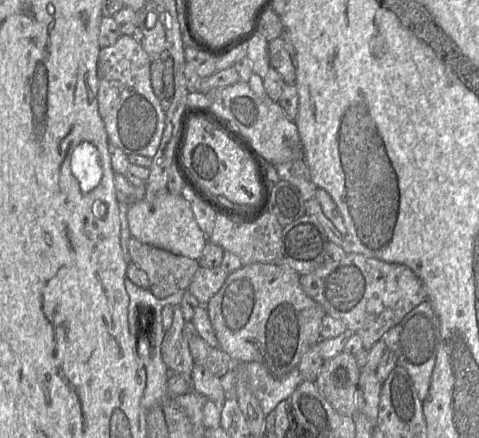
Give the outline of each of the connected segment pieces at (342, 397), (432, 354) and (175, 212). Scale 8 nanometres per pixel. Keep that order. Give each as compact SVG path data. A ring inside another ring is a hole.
M345 351L325 360L316 378L321 394L341 415L357 413L357 386L361 369L355 357Z
M423 301L412 309L398 324L390 328L381 338L386 349L392 351L397 358L397 365L403 367L410 376L419 398L423 401L430 388L432 373L436 363L440 342L440 320L429 301Z
M165 192L152 201L144 198L128 208L130 234L138 241L169 251L173 254L199 260L209 239L199 228L190 203L180 195Z

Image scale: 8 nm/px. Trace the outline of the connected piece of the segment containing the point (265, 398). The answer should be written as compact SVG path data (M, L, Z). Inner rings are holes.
M248 362L243 365L249 375L250 389L259 400L265 416L275 410L281 401L289 400L303 381L298 367L284 377L276 378L259 362Z

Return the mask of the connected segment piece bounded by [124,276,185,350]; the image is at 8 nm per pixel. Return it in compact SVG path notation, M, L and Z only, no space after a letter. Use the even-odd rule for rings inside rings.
M127 276L124 280L130 302L128 321L134 335L137 350L150 342L163 342L162 310L166 305L179 306L185 291L179 291L164 299L156 298L150 289L135 285Z

